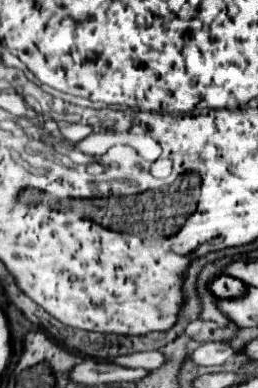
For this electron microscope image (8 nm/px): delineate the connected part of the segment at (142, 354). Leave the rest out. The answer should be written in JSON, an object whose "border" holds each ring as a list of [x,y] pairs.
{"border":[[[137,351],[137,353],[127,353],[127,355],[117,355],[111,359],[113,363],[121,367],[143,367],[143,369],[157,369],[165,363],[165,357],[159,351]]]}

